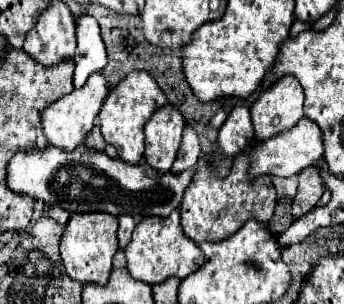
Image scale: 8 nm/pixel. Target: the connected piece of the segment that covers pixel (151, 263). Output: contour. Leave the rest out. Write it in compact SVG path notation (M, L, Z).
M173 210L169 216L159 218L159 216L151 216L151 218L143 218L135 230L133 230L133 238L131 242L125 246L125 258L127 258L127 270L135 280L141 280L145 284L161 284L167 278L187 278L189 274L193 274L195 270L201 268L201 264L205 262L205 256L201 252L201 248L189 240L185 236L185 232L181 230L179 224L179 212Z

